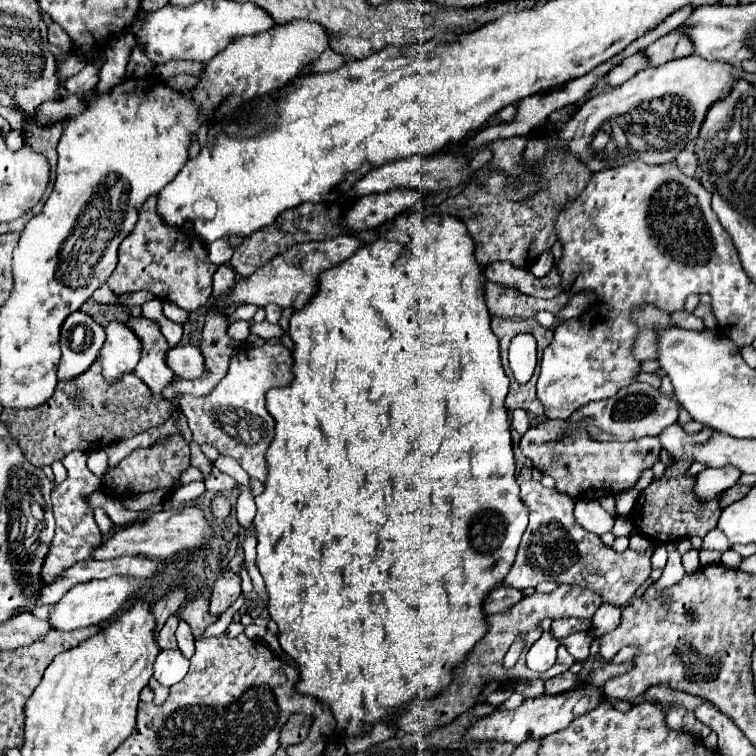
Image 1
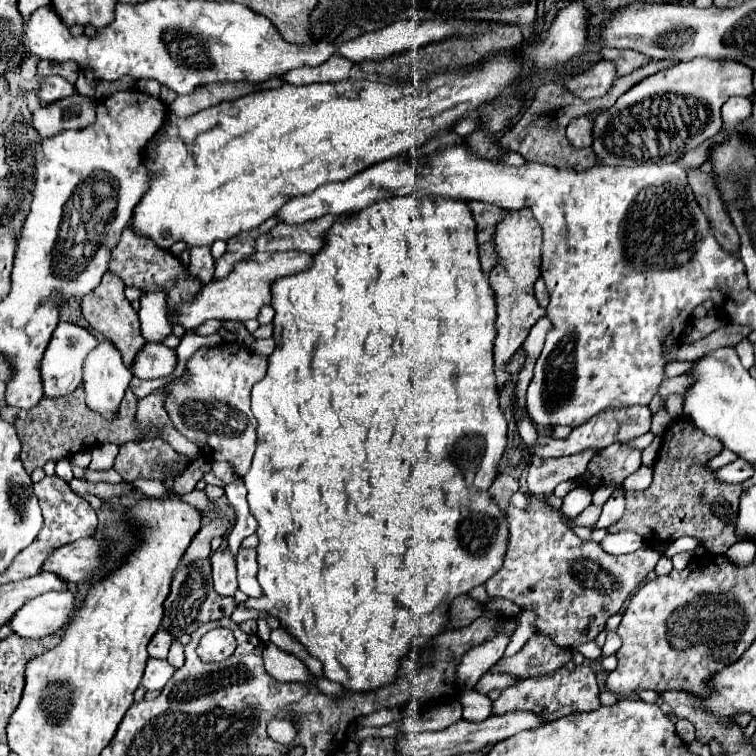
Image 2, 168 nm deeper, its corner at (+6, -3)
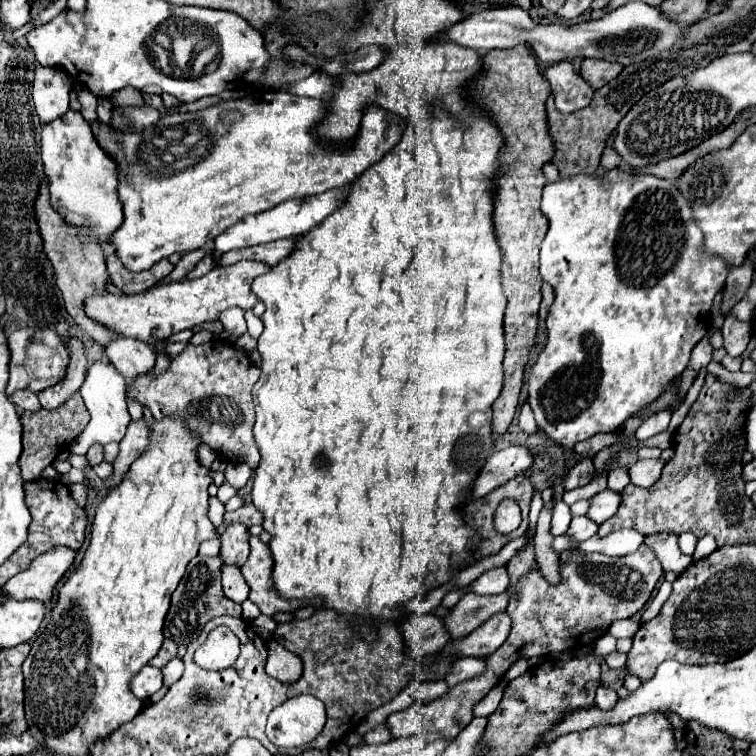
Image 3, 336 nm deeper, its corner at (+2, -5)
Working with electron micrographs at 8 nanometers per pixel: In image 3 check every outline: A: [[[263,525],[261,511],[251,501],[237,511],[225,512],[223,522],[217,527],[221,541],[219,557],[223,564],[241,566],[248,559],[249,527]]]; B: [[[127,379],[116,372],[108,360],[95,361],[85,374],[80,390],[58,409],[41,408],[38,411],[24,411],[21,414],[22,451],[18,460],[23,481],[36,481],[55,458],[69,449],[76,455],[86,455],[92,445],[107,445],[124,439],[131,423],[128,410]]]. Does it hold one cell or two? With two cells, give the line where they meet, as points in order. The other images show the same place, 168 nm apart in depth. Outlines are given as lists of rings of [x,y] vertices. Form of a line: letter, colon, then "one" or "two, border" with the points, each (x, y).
A: two, border (248, 528), (244, 523), (229, 521), (219, 534)
B: two, border (79, 392), (89, 418), (79, 434), (70, 442), (69, 448)

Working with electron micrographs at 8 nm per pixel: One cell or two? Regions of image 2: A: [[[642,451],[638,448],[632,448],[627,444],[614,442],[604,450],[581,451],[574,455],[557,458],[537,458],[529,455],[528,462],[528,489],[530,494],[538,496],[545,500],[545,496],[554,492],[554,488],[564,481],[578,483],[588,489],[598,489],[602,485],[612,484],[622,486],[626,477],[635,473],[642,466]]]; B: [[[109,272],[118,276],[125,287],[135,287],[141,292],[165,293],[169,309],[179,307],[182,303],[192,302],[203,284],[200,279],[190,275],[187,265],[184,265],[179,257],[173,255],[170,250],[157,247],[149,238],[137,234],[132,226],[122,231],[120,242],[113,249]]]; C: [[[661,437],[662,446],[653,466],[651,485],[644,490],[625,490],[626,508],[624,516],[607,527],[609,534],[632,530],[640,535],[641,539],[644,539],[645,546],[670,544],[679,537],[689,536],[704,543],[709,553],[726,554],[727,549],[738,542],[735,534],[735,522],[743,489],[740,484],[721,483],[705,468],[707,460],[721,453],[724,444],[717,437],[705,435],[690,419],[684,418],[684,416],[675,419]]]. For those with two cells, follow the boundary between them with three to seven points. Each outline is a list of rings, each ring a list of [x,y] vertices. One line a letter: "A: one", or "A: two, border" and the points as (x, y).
A: two, border (598, 450), (587, 463), (584, 472), (571, 479)
B: one
C: one

